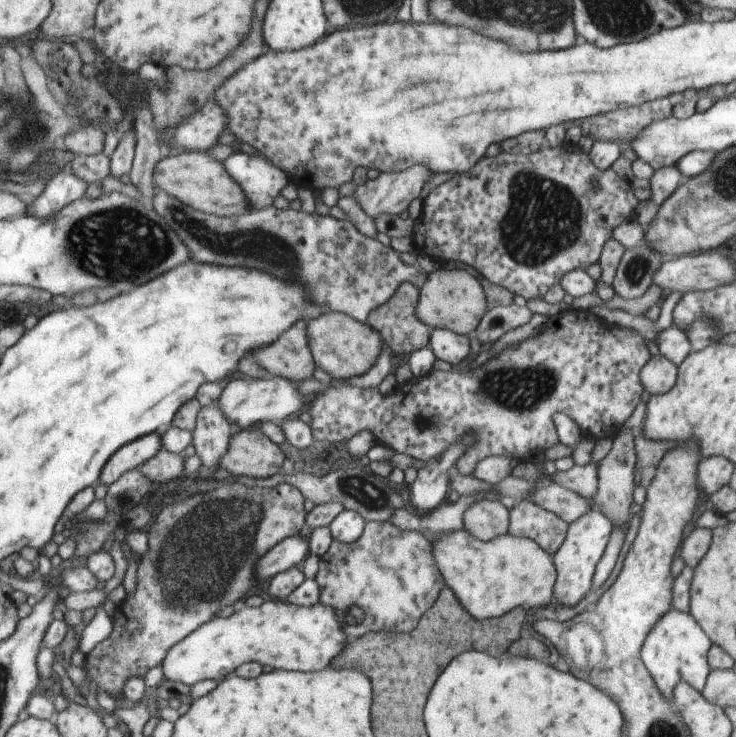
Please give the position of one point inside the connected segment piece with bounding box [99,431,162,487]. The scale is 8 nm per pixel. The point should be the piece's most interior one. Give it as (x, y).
(133, 455)

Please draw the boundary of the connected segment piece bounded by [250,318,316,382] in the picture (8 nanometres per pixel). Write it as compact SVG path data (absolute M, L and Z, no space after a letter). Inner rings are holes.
M300 318L274 344L252 350L252 358L272 376L294 382L312 378L316 366L306 338L307 322Z

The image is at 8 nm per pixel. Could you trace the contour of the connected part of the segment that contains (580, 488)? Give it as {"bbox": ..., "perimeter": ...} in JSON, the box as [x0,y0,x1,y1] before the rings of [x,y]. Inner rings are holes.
{"bbox":[544,462,600,498],"perimeter":[[[600,462],[590,463],[587,466],[578,466],[575,464],[567,472],[557,471],[554,476],[544,474],[547,478],[546,482],[554,482],[560,484],[562,488],[568,488],[572,492],[576,492],[582,498],[589,498],[597,494],[597,472]]]}

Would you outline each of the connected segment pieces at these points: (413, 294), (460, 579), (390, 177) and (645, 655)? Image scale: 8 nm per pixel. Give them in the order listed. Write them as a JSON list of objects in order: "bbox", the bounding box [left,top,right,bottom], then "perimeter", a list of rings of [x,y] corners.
[{"bbox":[366,282,432,355],"perimeter":[[[402,282],[390,300],[370,312],[370,316],[368,316],[366,324],[380,334],[383,343],[390,348],[393,355],[410,354],[429,345],[432,329],[416,317],[419,289],[410,282]]]},{"bbox":[431,529,557,620],"perimeter":[[[465,529],[442,534],[431,543],[433,548],[433,562],[441,573],[447,585],[461,603],[461,606],[477,620],[494,619],[506,615],[514,608],[524,607],[544,608],[554,600],[553,589],[557,573],[553,556],[542,549],[534,540],[525,537],[514,537],[509,533],[488,542],[483,542],[471,536]]]},{"bbox":[352,166,432,219],"perimeter":[[[412,166],[402,172],[382,172],[376,180],[356,185],[352,196],[366,216],[375,219],[382,214],[398,216],[418,198],[432,172],[426,166]]]},{"bbox":[641,609,711,702],"perimeter":[[[674,609],[666,612],[650,630],[642,644],[641,660],[652,676],[656,687],[668,702],[673,702],[674,688],[681,682],[695,686],[698,691],[706,685],[711,669],[708,665],[707,654],[711,641],[700,624],[686,612]]]}]

